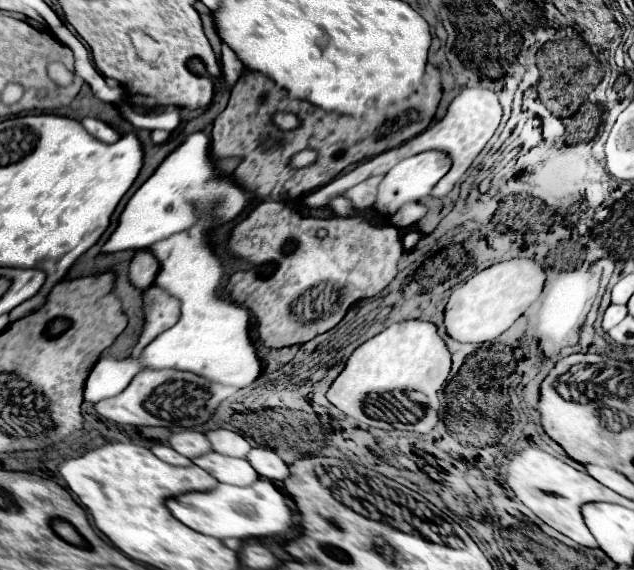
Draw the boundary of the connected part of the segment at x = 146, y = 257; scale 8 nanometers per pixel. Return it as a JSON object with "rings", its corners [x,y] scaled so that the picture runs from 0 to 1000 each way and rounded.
{"rings":[[[235,435],[213,439],[213,449],[203,460],[203,488],[213,498],[213,505],[226,509],[244,495],[244,484],[251,477],[251,456],[241,449]]]}

